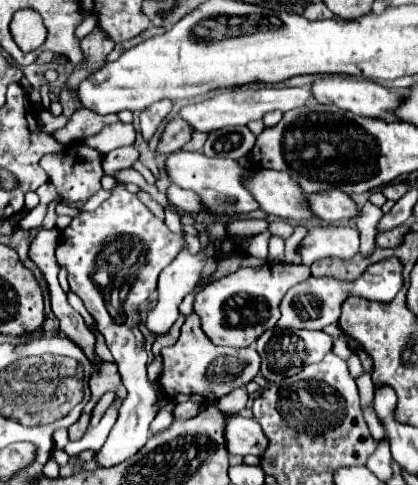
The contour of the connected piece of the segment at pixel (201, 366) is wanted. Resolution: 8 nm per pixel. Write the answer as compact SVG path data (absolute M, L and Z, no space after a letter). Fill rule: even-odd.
M191 313L187 317L185 325L181 327L181 335L177 343L173 347L163 347L161 357L165 367L159 377L159 385L167 393L167 399L175 403L193 401L197 405L213 403L223 395L227 395L229 391L247 385L259 373L259 365L261 365L259 355L253 347L235 349L235 347L213 345L209 337L203 333L197 313ZM213 369L215 369L215 381L211 381Z

